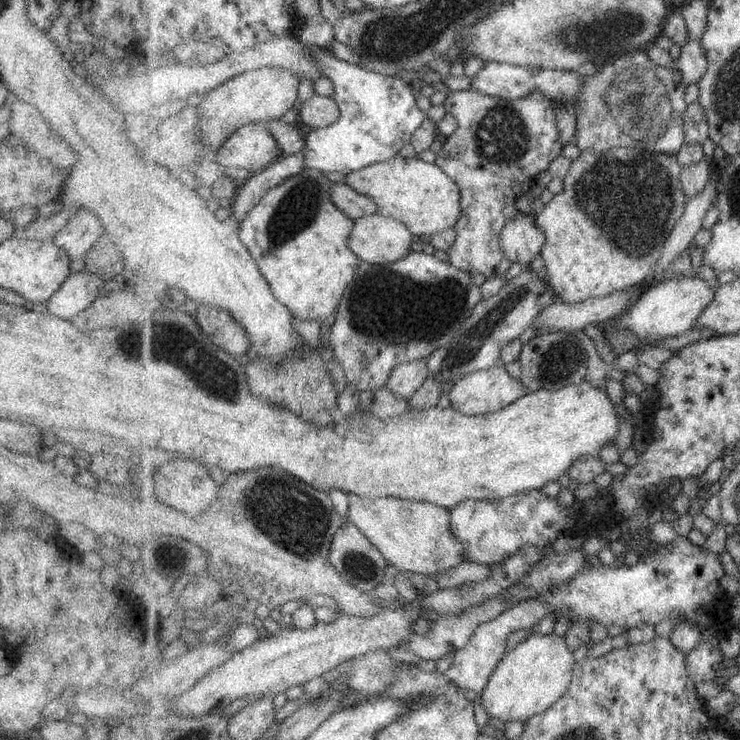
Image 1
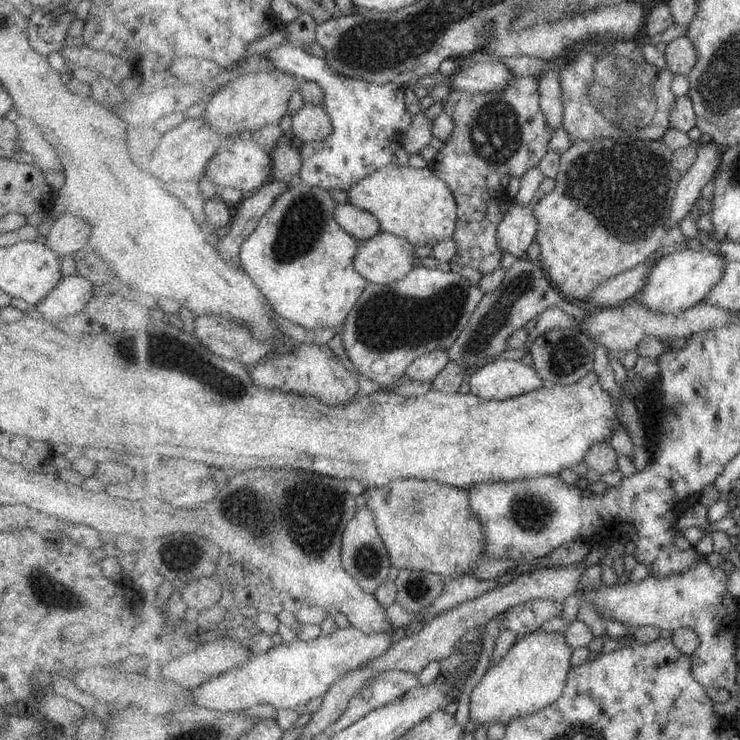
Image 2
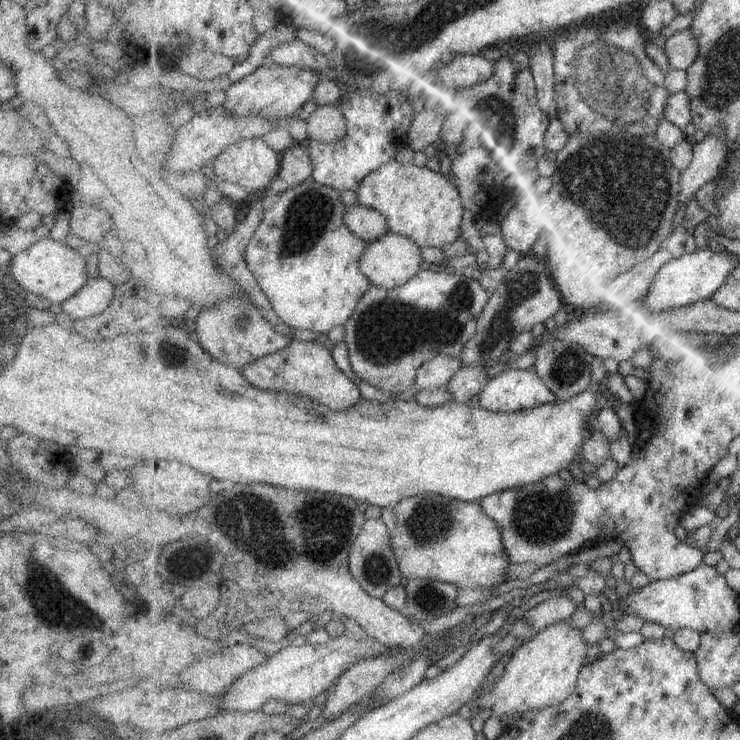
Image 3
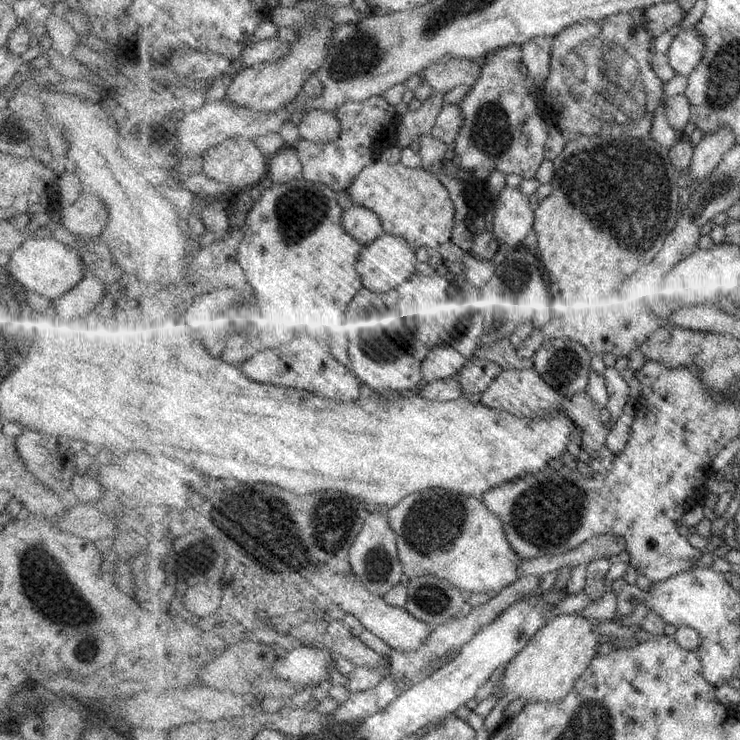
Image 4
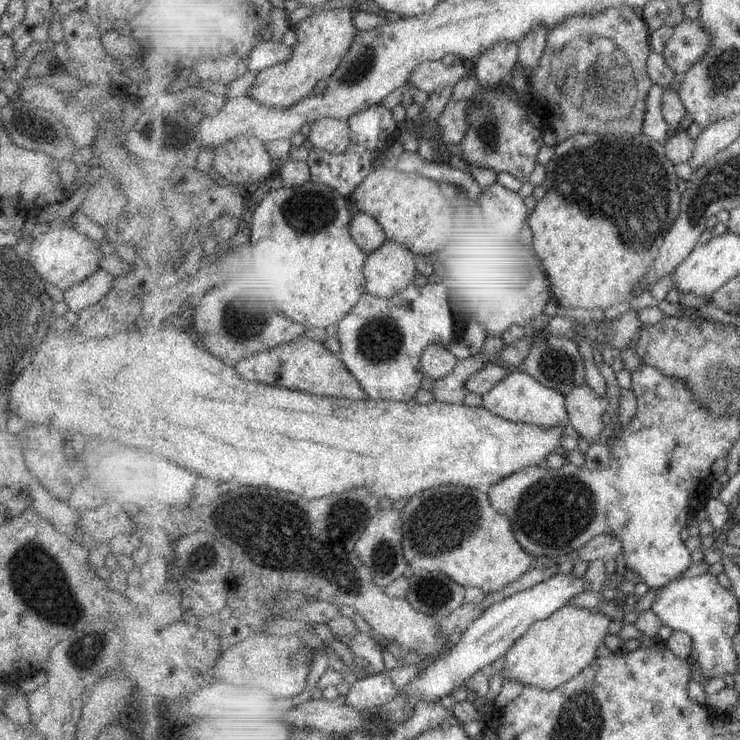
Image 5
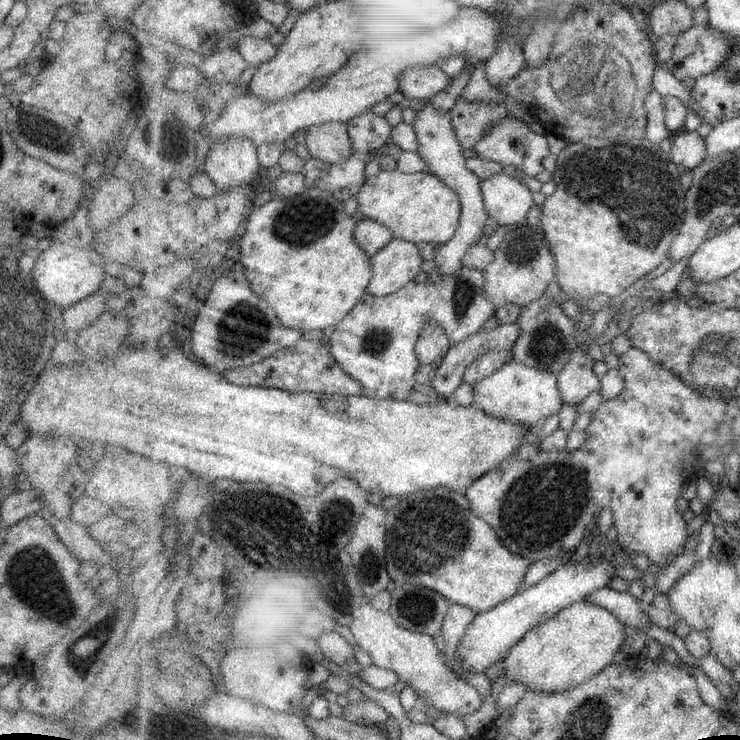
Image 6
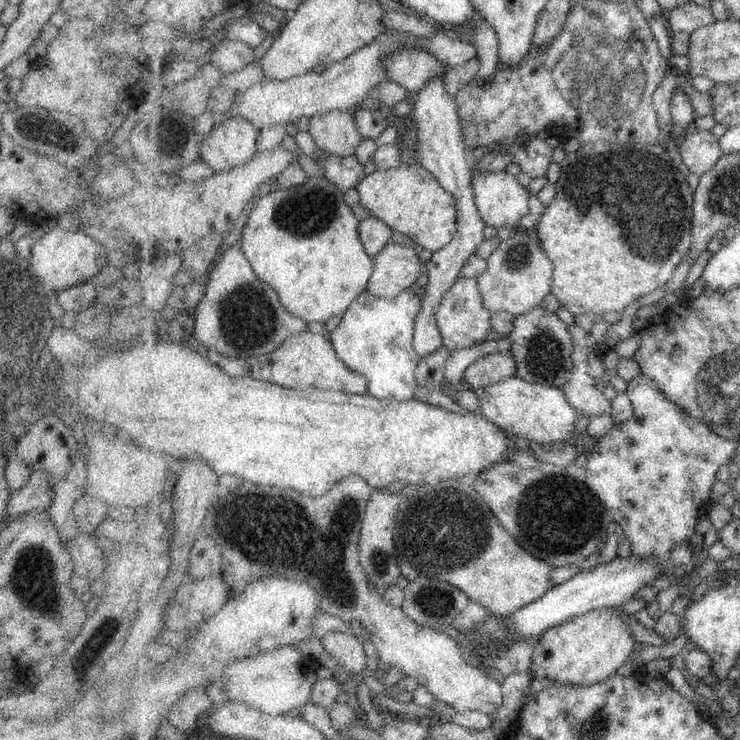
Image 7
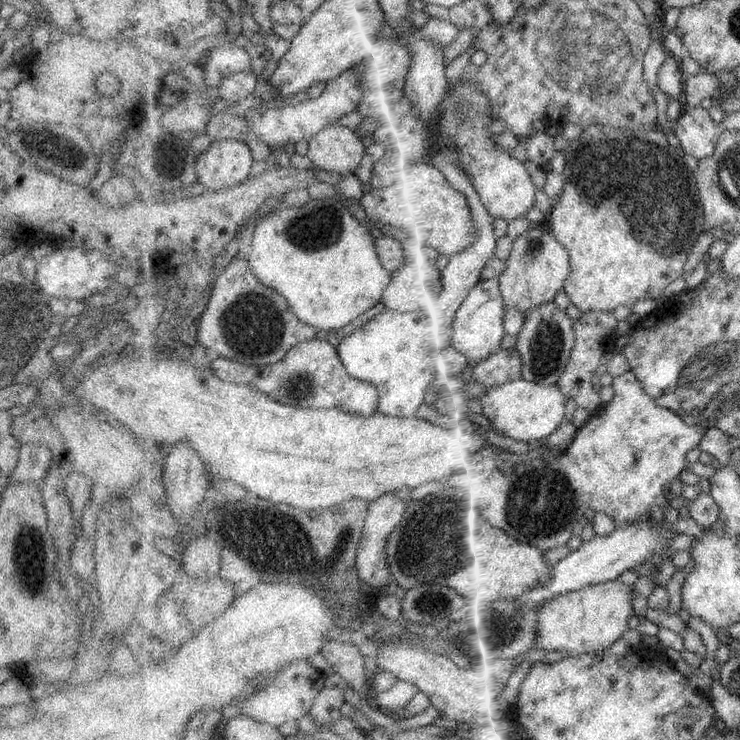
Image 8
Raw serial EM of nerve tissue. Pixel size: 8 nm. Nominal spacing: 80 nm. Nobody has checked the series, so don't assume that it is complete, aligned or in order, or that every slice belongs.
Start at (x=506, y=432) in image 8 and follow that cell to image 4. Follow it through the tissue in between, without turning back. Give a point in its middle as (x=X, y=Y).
(x=523, y=392)

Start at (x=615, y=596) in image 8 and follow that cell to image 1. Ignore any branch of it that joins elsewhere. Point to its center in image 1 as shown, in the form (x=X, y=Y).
(x=528, y=681)

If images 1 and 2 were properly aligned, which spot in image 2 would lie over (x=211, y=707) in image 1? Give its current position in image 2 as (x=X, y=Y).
(x=214, y=708)

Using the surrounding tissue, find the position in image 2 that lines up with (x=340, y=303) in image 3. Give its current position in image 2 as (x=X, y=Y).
(x=342, y=304)

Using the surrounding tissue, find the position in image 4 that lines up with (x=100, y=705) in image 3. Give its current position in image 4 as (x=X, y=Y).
(x=101, y=702)

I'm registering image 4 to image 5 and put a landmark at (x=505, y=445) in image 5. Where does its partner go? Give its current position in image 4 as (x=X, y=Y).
(x=500, y=445)

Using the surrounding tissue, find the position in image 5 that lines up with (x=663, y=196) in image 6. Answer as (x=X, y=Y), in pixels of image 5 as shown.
(x=658, y=195)

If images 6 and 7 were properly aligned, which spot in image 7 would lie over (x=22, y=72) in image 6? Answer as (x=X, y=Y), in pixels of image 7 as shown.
(x=17, y=73)

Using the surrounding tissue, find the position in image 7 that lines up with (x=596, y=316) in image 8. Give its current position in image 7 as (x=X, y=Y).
(x=589, y=320)

